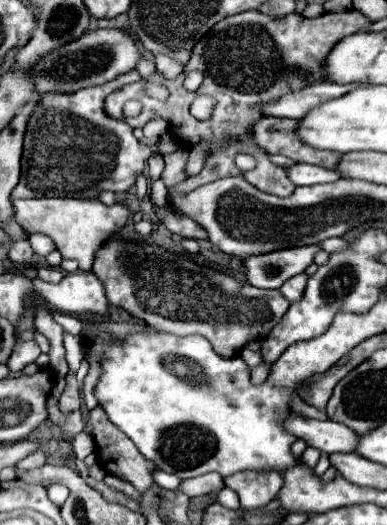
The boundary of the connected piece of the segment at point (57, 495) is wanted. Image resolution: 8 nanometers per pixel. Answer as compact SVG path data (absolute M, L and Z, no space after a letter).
M51 484L51 486L47 488L47 492L49 492L49 498L51 498L57 506L63 506L63 502L65 502L67 496L69 496L69 490L67 490L65 486L61 486L61 484Z

